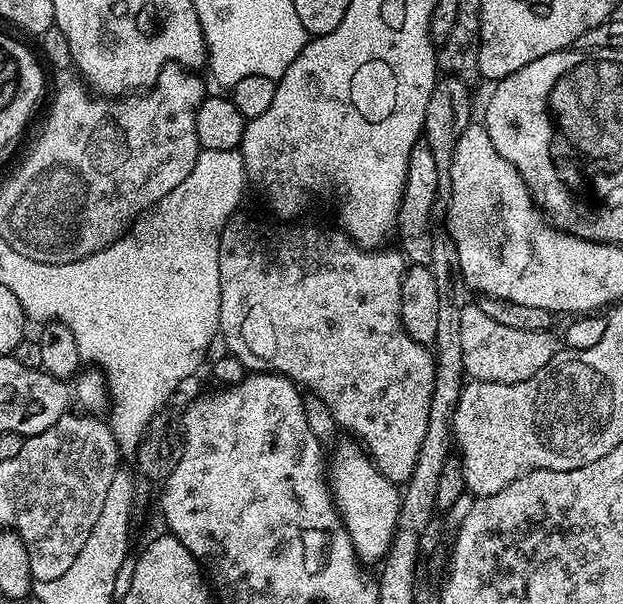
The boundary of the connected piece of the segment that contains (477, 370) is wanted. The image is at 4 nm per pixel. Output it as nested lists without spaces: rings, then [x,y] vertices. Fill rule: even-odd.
[[[468,305],[463,309],[463,317],[460,318],[460,340],[463,347],[463,365],[465,374],[473,381],[491,381],[492,383],[518,383],[527,381],[543,369],[551,361],[551,357],[557,354],[559,343],[555,340],[553,331],[528,331],[527,329],[511,329],[508,325],[499,325],[492,317],[483,313],[480,305]]]

